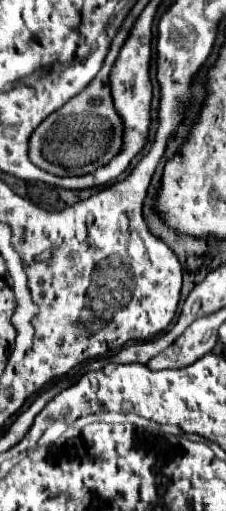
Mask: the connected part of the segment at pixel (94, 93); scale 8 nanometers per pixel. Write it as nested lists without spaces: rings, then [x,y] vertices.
[[[137,18],[133,20],[123,20],[119,32],[111,40],[109,52],[103,60],[103,66],[99,74],[89,82],[81,94],[73,96],[67,104],[63,104],[57,112],[49,114],[47,120],[43,120],[31,134],[29,138],[29,160],[57,176],[77,176],[77,174],[87,174],[93,172],[95,168],[107,164],[119,150],[121,150],[121,132],[123,132],[123,122],[115,114],[113,100],[111,100],[111,88],[109,88],[109,72],[113,68],[113,62],[119,54],[121,44],[129,36],[129,26],[133,26]]]

